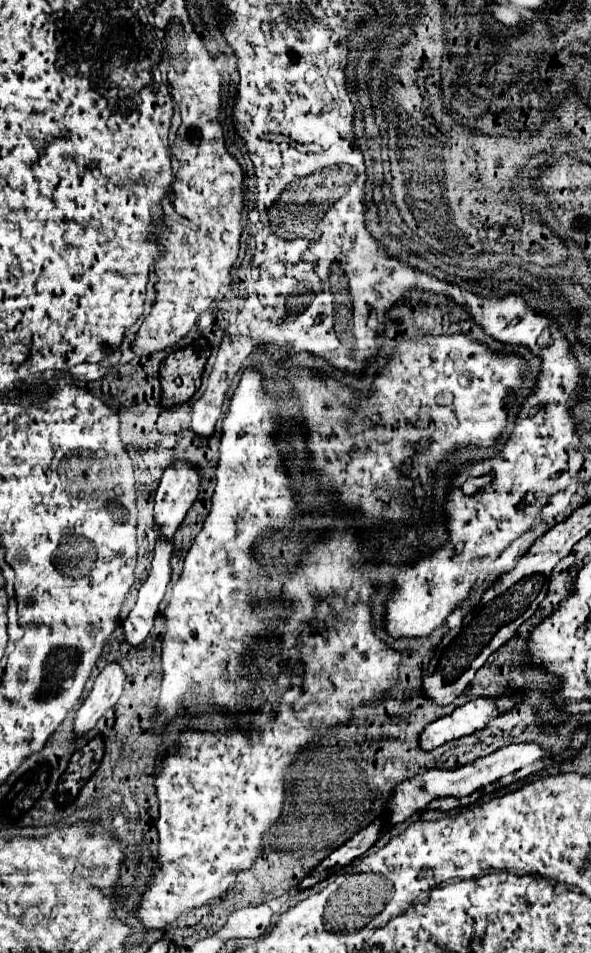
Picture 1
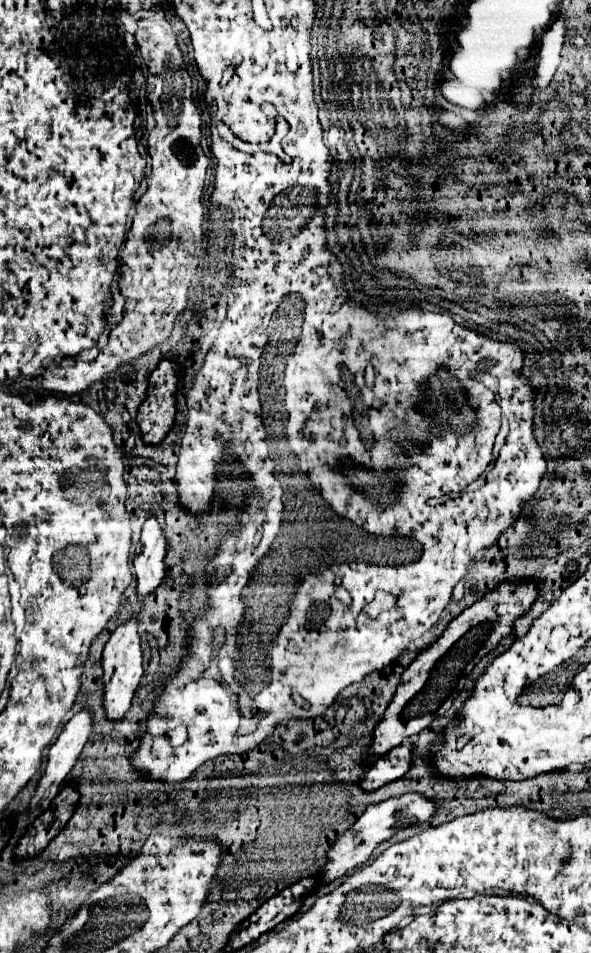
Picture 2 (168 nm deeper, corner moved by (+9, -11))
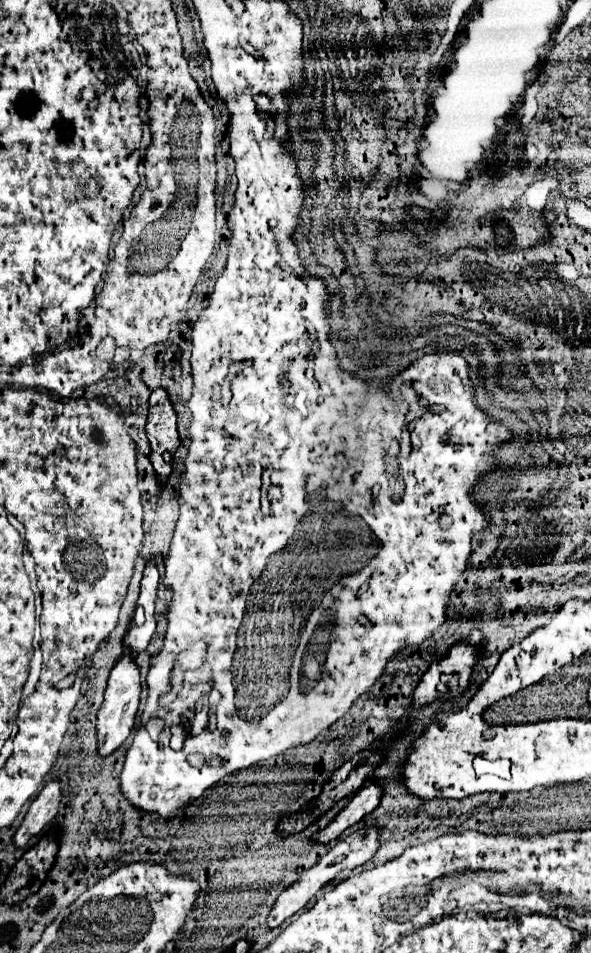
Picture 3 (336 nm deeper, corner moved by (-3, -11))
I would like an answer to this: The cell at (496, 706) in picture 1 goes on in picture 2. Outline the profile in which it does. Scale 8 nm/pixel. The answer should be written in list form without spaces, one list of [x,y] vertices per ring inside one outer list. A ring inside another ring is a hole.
[[[402,743],[402,745],[394,747],[392,751],[388,751],[386,755],[380,755],[372,763],[372,767],[360,777],[360,785],[366,791],[374,791],[390,781],[400,779],[402,775],[406,775],[410,771],[414,749],[416,747],[412,743]]]

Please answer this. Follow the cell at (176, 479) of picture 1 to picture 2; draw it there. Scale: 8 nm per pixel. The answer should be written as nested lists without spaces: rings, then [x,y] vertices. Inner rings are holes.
[[[148,517],[142,527],[140,541],[134,555],[134,571],[138,579],[138,593],[154,591],[164,579],[164,557],[168,551],[168,537],[156,517]]]

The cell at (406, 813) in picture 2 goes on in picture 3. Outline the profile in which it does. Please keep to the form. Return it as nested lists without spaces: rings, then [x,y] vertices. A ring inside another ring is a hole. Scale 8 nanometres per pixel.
[[[368,829],[368,831],[360,833],[360,835],[356,837],[356,841],[352,841],[352,835],[346,837],[346,839],[338,839],[336,845],[334,845],[324,857],[320,857],[320,861],[318,861],[314,867],[310,867],[308,871],[304,871],[294,885],[290,885],[288,889],[284,889],[284,891],[278,895],[276,903],[272,905],[272,909],[270,909],[270,913],[268,913],[268,927],[270,927],[270,929],[280,927],[286,919],[290,919],[290,917],[296,915],[298,911],[302,911],[302,909],[310,903],[310,899],[312,899],[314,895],[318,895],[318,891],[320,891],[328,881],[332,881],[340,871],[344,871],[344,869],[354,869],[354,867],[362,865],[364,861],[368,861],[368,859],[376,853],[378,847],[380,847],[380,833],[378,833],[378,829]]]

